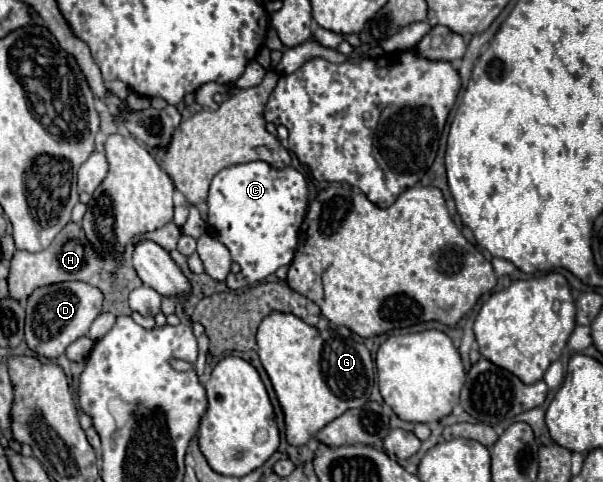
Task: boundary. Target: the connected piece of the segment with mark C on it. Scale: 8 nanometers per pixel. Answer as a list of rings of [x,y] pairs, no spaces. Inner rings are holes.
[[[250,161],[232,165],[214,175],[208,191],[208,225],[216,239],[240,265],[240,273],[230,273],[226,283],[230,289],[242,289],[272,275],[282,265],[290,265],[296,245],[298,229],[308,209],[308,185],[294,167],[274,169],[264,161]]]

